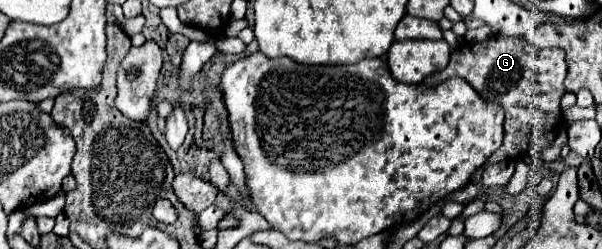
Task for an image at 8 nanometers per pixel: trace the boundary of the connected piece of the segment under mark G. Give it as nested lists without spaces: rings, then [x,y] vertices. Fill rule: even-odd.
[[[491,35],[481,43],[465,43],[451,53],[449,65],[425,79],[433,87],[451,77],[465,79],[483,99],[505,107],[505,139],[503,145],[489,157],[485,165],[519,157],[519,143],[529,137],[533,129],[551,131],[561,119],[559,101],[565,93],[563,81],[567,75],[565,53],[561,49],[539,49],[523,37]]]

